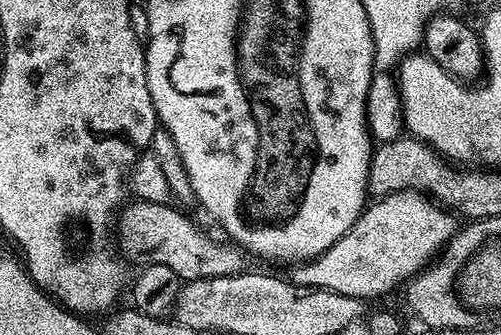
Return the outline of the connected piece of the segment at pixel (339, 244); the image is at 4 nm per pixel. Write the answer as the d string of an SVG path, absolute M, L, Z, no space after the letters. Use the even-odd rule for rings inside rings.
M397 192L391 196L375 199L359 216L354 225L346 231L328 250L315 260L295 264L289 269L288 278L305 288L323 288L336 294L348 294L357 300L373 301L373 296L382 296L394 287L405 285L417 272L437 257L456 231L455 217L440 204L435 204L425 192Z

